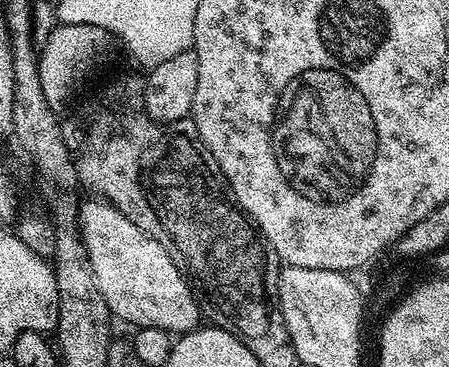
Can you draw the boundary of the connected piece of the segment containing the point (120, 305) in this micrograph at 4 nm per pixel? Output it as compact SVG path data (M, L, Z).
M102 199L84 200L79 207L79 232L83 234L83 242L89 251L89 263L93 263L93 275L97 279L97 287L101 295L105 295L105 303L109 307L112 318L128 321L131 327L144 329L157 327L172 335L190 333L201 325L199 304L195 302L195 294L184 277L177 263L169 259L169 251L157 243L137 223L125 219L119 209L114 209L109 202Z

